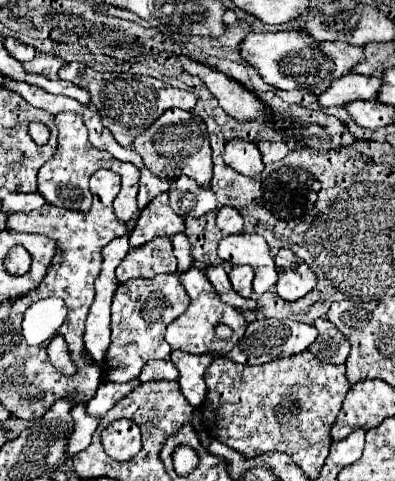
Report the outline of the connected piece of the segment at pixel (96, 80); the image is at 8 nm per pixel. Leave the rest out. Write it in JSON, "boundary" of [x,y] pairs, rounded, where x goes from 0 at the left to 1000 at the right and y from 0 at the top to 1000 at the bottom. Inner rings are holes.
{"boundary":[[[167,131],[147,156],[152,156],[152,164],[218,181],[233,193],[228,214],[253,235],[258,256],[284,272],[294,293],[304,293],[304,301],[314,301],[314,306],[329,306],[334,285],[344,285],[344,277],[354,277],[354,268],[370,268],[375,260],[385,260],[385,252],[395,252],[395,243],[405,243],[405,235],[415,235],[415,227],[456,222],[466,231],[486,231],[496,218],[496,202],[481,189],[441,185],[435,177],[425,177],[405,164],[375,160],[375,156],[253,152],[213,131]]]}

